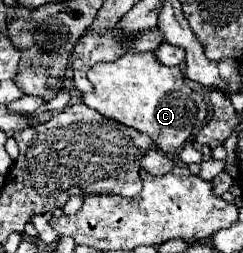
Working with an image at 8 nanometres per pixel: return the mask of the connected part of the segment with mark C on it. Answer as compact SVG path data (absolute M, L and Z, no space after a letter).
M125 53L111 63L97 63L87 77L95 89L83 95L85 105L149 135L163 153L177 153L205 123L207 105L203 97L185 85L179 67L161 65L153 53Z

